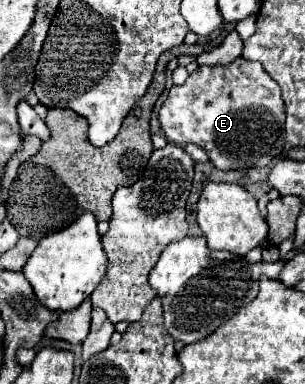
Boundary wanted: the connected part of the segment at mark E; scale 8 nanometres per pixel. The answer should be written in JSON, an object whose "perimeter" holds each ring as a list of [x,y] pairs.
{"perimeter":[[[237,58],[227,66],[199,66],[183,86],[173,86],[159,108],[167,142],[197,144],[219,170],[271,166],[285,148],[285,104],[281,88],[259,62]]]}

